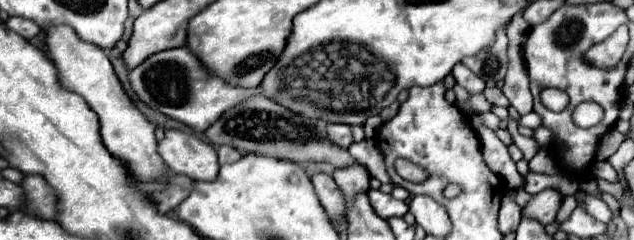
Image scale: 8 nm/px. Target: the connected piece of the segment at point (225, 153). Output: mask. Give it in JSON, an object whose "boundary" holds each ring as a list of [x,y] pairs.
{"boundary":[[[219,146],[219,164],[231,164],[231,162],[237,162],[241,160],[241,152],[231,148],[231,146]]]}

